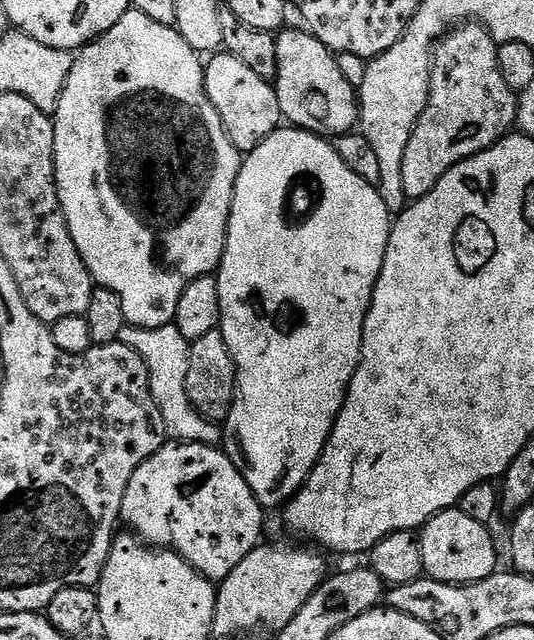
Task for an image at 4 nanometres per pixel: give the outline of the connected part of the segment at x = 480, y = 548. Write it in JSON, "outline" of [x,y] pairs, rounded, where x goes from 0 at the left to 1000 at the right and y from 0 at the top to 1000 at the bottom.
{"outline":[[[856,794],[805,811],[787,830],[796,902],[865,916],[873,909],[904,909],[927,895],[934,889],[933,859],[925,855],[923,838],[910,828],[916,828],[912,817],[884,813]]]}

